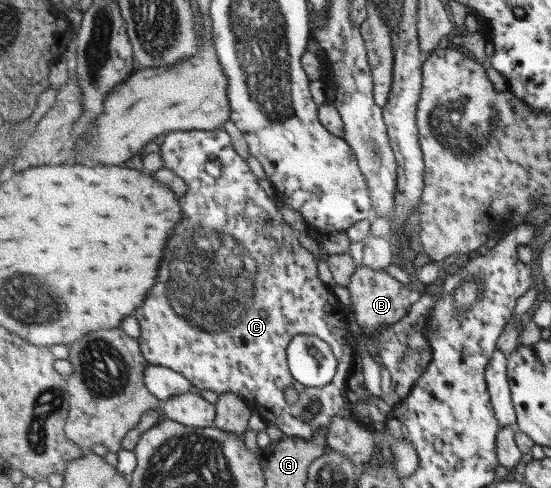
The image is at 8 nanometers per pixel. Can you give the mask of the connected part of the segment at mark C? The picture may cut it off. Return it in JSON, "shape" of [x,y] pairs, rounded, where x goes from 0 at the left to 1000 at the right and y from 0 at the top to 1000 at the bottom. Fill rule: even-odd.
{"shape":[[[407,262],[394,266],[310,268],[301,275],[296,295],[290,299],[290,311],[292,320],[296,320],[298,344],[312,348],[316,357],[321,357],[330,369],[336,369],[341,393],[336,402],[325,400],[325,414],[328,414],[328,422],[332,422],[332,434],[328,434],[332,447],[328,447],[328,455],[321,459],[321,467],[318,467],[318,475],[310,480],[310,488],[303,492],[299,529],[296,529],[292,549],[289,549],[285,582],[278,586],[278,598],[270,598],[270,607],[267,607],[267,615],[263,615],[258,631],[252,631],[252,635],[245,639],[245,650],[254,664],[254,689],[250,697],[254,699],[261,732],[274,748],[299,750],[327,762],[336,775],[343,777],[359,799],[383,799],[396,809],[408,807],[408,803],[426,803],[426,807],[434,807],[459,844],[470,846],[481,865],[503,871],[503,877],[510,877],[515,891],[523,891],[530,902],[537,898],[561,902],[572,895],[572,887],[575,887],[583,875],[599,875],[612,844],[626,832],[630,824],[632,783],[644,762],[648,697],[644,689],[641,689],[641,680],[637,680],[637,668],[633,668],[630,627],[619,623],[615,611],[608,607],[604,590],[593,586],[593,582],[579,570],[575,525],[572,525],[568,516],[561,516],[557,508],[546,504],[546,496],[539,492],[541,484],[535,482],[532,463],[521,459],[517,447],[514,447],[514,439],[506,434],[506,416],[495,414],[495,410],[485,402],[485,393],[474,385],[466,361],[456,352],[452,336],[448,336],[441,320],[430,311],[426,299],[423,299],[417,275]],[[544,684],[579,689],[579,693],[593,699],[593,703],[604,711],[604,721],[615,740],[615,754],[612,754],[608,775],[604,775],[592,793],[568,795],[568,791],[546,787],[546,783],[532,770],[525,754],[521,738],[523,709],[532,693]],[[528,793],[539,799],[539,807],[543,809],[543,818],[532,830],[521,828],[521,811],[517,811],[517,799]],[[564,824],[583,824],[583,842],[588,850],[564,855],[564,859],[550,859],[554,844],[564,836]]]}

